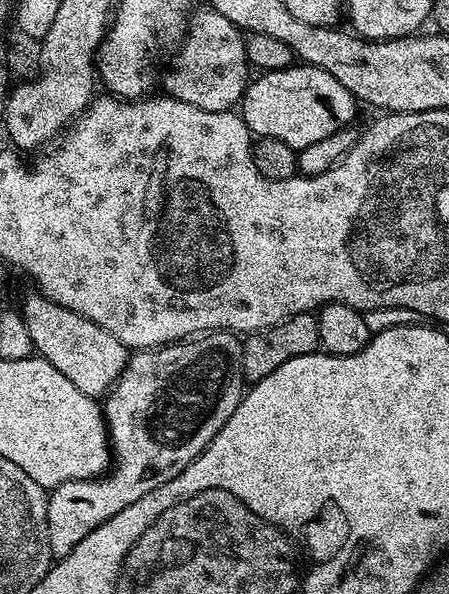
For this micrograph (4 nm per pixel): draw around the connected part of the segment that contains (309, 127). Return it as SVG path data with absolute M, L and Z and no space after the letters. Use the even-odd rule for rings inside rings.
M292 64L287 70L267 70L257 77L247 85L240 103L241 116L251 135L284 140L284 144L299 151L355 121L356 100L336 76L320 68Z

